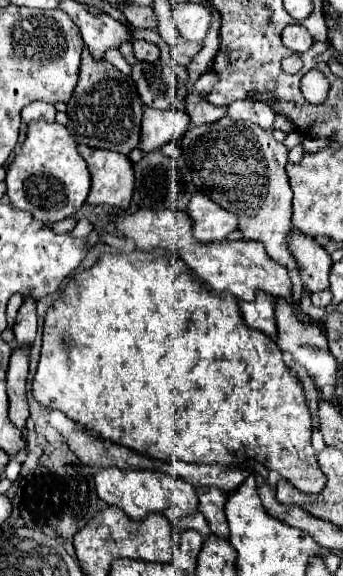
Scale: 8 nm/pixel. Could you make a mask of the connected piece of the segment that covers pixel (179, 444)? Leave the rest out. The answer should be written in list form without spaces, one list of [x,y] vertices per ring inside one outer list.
[[[167,250],[133,252],[133,256],[107,254],[93,268],[77,274],[79,276],[75,279],[73,276],[60,297],[47,310],[47,318],[43,326],[41,360],[33,380],[33,398],[41,406],[49,410],[61,410],[79,426],[97,432],[99,438],[105,438],[119,446],[127,446],[135,452],[147,454],[157,460],[183,460],[193,464],[219,464],[219,466],[231,466],[231,464],[243,464],[245,460],[255,460],[263,464],[267,470],[279,472],[287,482],[291,482],[297,490],[303,490],[305,494],[319,494],[325,488],[327,478],[319,470],[317,456],[311,446],[311,414],[305,402],[303,386],[285,366],[279,346],[267,334],[259,330],[251,330],[243,324],[235,296],[227,292],[213,294],[201,280],[197,280],[187,270],[187,266],[181,262],[179,256]]]

